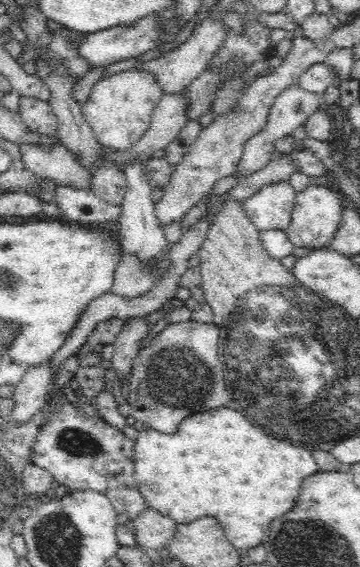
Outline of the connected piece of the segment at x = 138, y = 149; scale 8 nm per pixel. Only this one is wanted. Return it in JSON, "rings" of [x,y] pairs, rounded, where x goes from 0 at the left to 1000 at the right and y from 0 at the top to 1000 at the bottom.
{"rings":[[[514,160],[486,166],[456,166],[436,187],[428,190],[414,226],[403,231],[403,236],[369,254],[358,257],[353,265],[314,265],[294,257],[275,257],[281,268],[264,280],[275,280],[281,287],[292,284],[308,284],[331,302],[347,303],[353,293],[364,287],[400,287],[419,280],[425,268],[433,265],[456,263],[472,250],[481,250],[492,243],[492,236],[508,229],[508,224],[519,215],[519,199],[514,199],[514,187],[519,187],[519,171],[514,171]]]}

